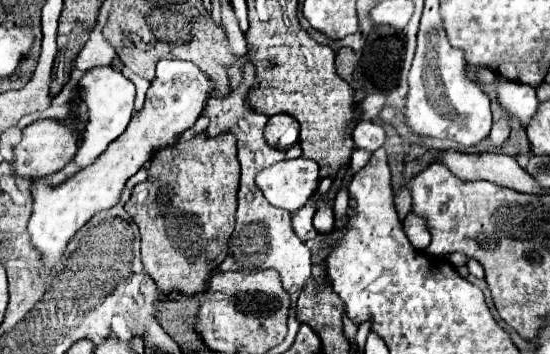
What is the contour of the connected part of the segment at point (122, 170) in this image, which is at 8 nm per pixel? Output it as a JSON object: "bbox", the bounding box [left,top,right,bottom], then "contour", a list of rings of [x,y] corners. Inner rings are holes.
{"bbox":[29,60,215,276],"contour":[[[159,60],[157,76],[147,90],[147,100],[139,112],[133,114],[129,128],[89,166],[59,186],[49,186],[45,180],[33,180],[33,214],[29,220],[29,234],[33,246],[43,254],[43,276],[63,256],[67,242],[73,234],[97,212],[113,208],[121,198],[125,182],[153,158],[161,148],[173,146],[179,136],[193,128],[203,114],[207,100],[213,96],[215,84],[193,62],[185,60]]]}

